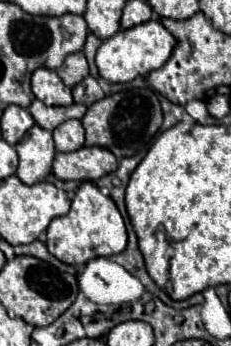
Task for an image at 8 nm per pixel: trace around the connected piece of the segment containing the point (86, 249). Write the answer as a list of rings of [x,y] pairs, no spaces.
[[[82,182],[66,216],[54,218],[48,226],[46,246],[64,264],[86,264],[98,256],[114,256],[126,248],[126,226],[110,196],[104,196],[96,184]]]

